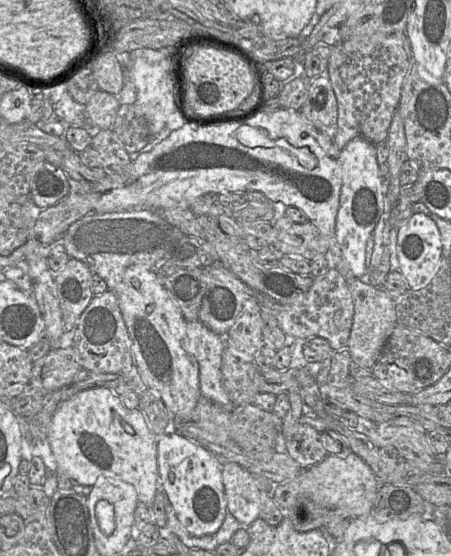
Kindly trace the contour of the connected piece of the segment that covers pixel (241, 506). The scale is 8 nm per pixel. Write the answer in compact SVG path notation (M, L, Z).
M236 463L222 466L227 509L242 525L248 527L260 517L261 491L258 479Z

